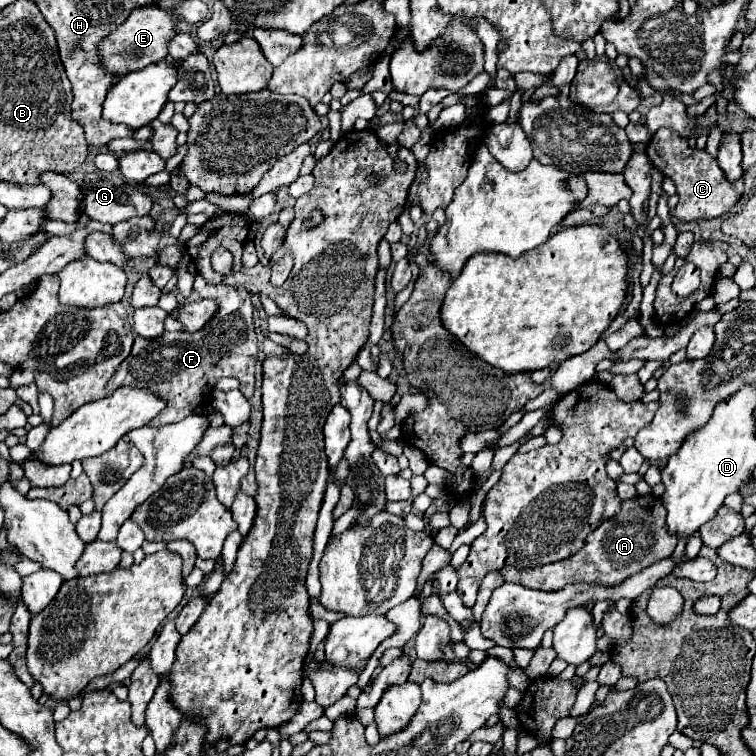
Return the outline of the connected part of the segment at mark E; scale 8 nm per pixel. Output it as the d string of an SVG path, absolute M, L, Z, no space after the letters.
M145 5L145 7L133 9L127 21L123 21L123 25L119 25L99 43L99 59L103 61L103 67L115 75L139 71L167 57L169 53L167 41L173 35L175 35L175 17L169 11L159 9L157 5Z

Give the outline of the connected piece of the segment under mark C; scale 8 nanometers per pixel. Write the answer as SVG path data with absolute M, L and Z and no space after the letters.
M659 129L651 137L645 153L651 159L653 167L675 183L679 197L675 207L675 217L679 221L701 221L701 219L721 217L723 213L729 213L735 207L735 203L743 193L743 181L735 185L727 183L717 161L707 151L697 151L695 147L689 145L687 139L679 137L671 129Z

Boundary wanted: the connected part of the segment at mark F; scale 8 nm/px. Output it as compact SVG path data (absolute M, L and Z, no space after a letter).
M195 277L193 289L201 297L207 297L207 299L213 299L213 301L219 303L219 309L217 309L215 317L203 329L199 329L197 333L187 333L187 331L169 333L169 331L165 331L163 337L155 337L155 341L137 335L129 357L119 365L119 369L115 371L115 375L111 377L111 381L107 383L107 395L111 395L113 391L117 391L119 387L141 387L141 389L147 389L147 391L155 393L159 399L165 397L167 407L153 421L149 421L151 427L167 425L167 423L177 423L177 421L185 419L189 413L205 413L205 409L211 403L213 385L221 377L235 377L235 379L239 379L241 393L247 399L251 399L253 397L253 391L255 391L257 335L255 335L255 325L253 325L253 303L251 303L251 295L245 289L231 289L231 287L223 285L223 283L211 285L203 277Z

